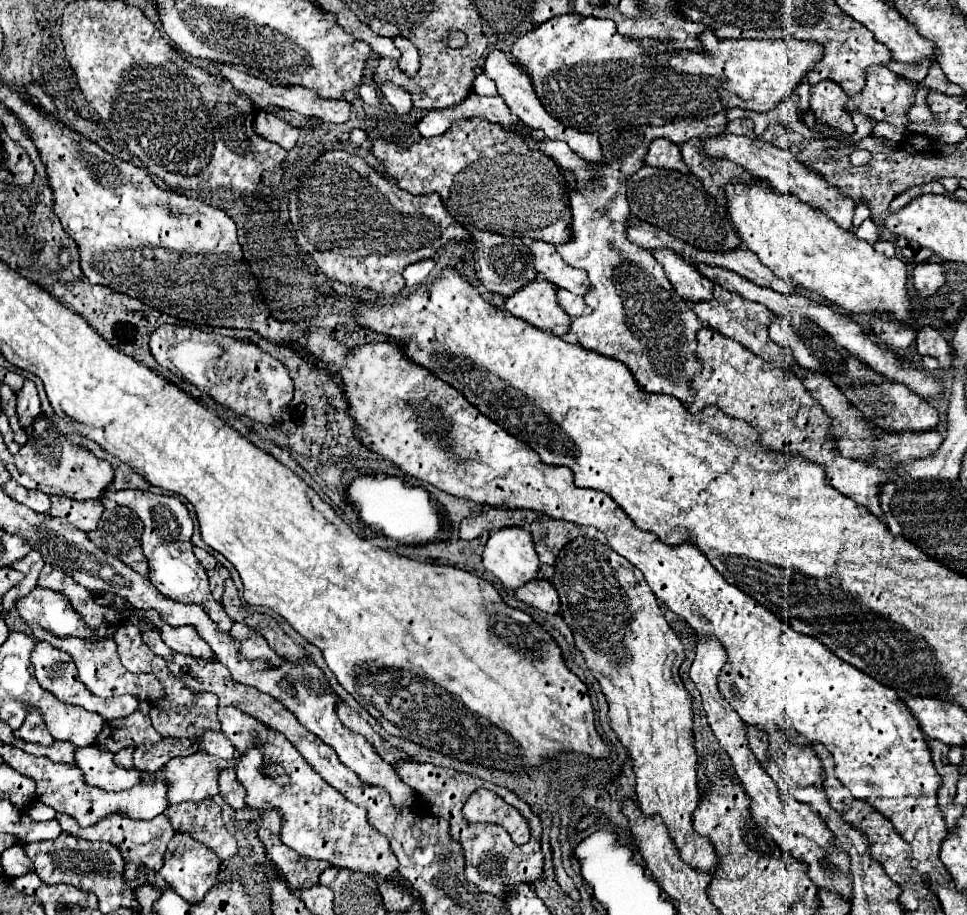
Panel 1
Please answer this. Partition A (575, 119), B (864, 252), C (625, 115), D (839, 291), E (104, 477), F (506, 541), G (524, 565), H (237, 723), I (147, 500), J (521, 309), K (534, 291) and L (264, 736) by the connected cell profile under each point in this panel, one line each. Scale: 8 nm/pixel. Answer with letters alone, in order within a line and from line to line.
A C
B D
E
F G
H L
I
J K

